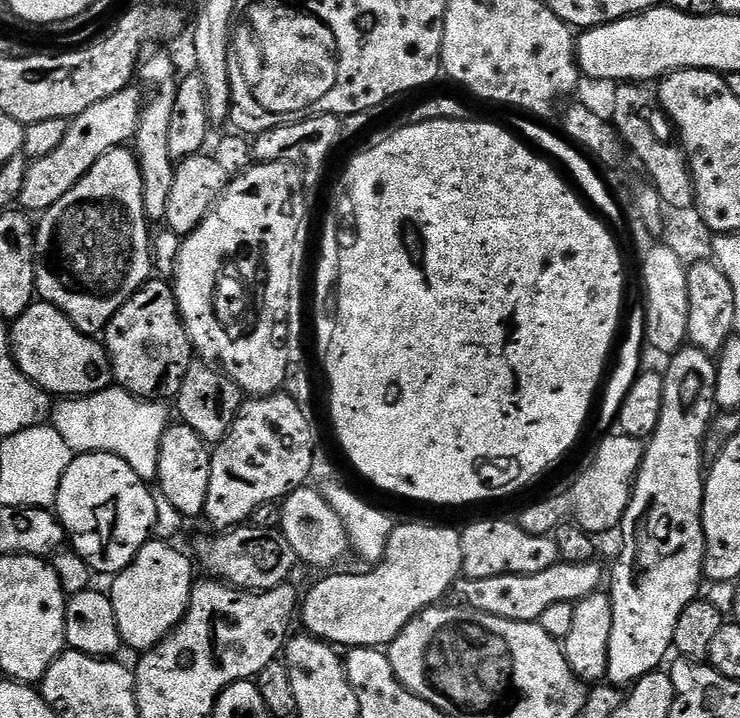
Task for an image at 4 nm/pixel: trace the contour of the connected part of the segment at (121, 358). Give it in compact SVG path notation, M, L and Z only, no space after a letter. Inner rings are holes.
M150 278L120 307L118 314L114 314L114 318L104 329L102 343L112 360L113 381L142 400L171 401L180 393L182 378L186 378L186 370L194 363L194 349L180 317L176 289L164 278Z

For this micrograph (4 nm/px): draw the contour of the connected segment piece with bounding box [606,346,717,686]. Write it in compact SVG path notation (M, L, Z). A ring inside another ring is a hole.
M691 346L679 348L671 353L668 369L663 369L664 378L664 397L662 398L662 410L660 411L660 421L655 432L652 433L647 441L644 461L637 470L635 484L632 485L632 496L629 498L629 506L621 518L618 527L618 535L624 541L620 544L620 557L616 560L616 569L610 572L610 595L614 606L614 622L610 625L610 658L608 659L607 683L617 686L631 686L637 680L641 680L646 674L657 671L660 664L671 653L674 648L674 626L678 626L678 618L690 602L701 595L700 583L705 583L704 574L704 552L708 549L704 541L704 527L702 526L702 502L704 501L704 478L706 475L706 457L704 451L705 437L708 434L709 425L712 423L714 413L717 411L716 399L714 398L714 386L716 385L716 361L711 355L702 350Z

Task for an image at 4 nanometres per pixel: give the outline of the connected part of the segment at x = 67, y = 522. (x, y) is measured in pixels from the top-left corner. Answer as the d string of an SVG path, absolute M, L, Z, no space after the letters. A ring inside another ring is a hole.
M86 452L77 455L62 474L62 486L58 486L58 498L54 505L56 517L62 522L71 551L78 553L93 573L100 572L111 578L121 572L138 554L147 540L153 539L156 527L156 497L153 489L134 472L122 458L112 453Z

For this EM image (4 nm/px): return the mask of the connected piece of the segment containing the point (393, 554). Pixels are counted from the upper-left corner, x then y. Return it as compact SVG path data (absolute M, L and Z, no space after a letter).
M397 523L380 563L362 574L336 572L318 581L300 604L300 620L309 635L343 648L386 648L418 613L433 607L463 573L460 532L436 524Z

